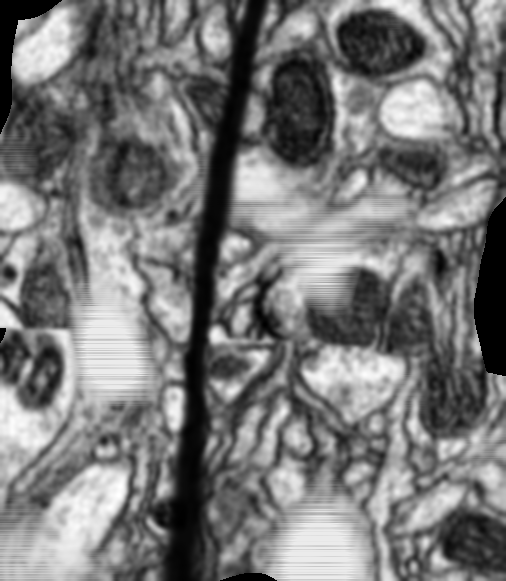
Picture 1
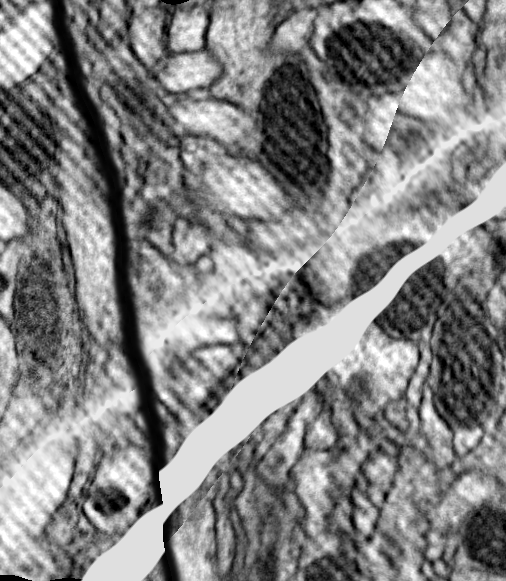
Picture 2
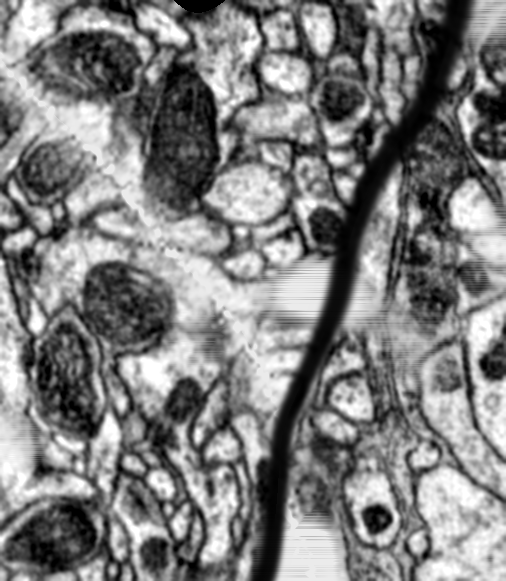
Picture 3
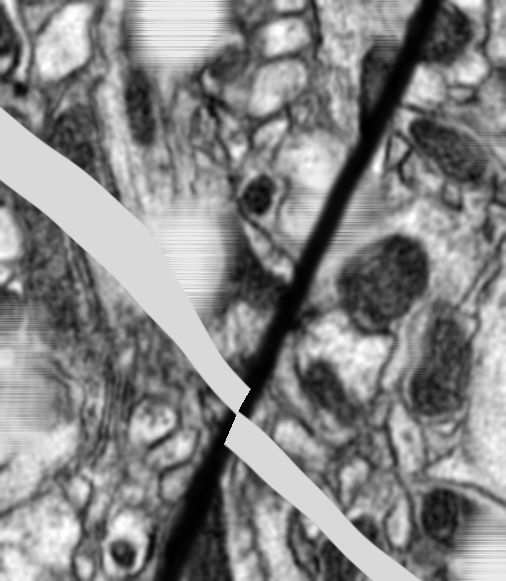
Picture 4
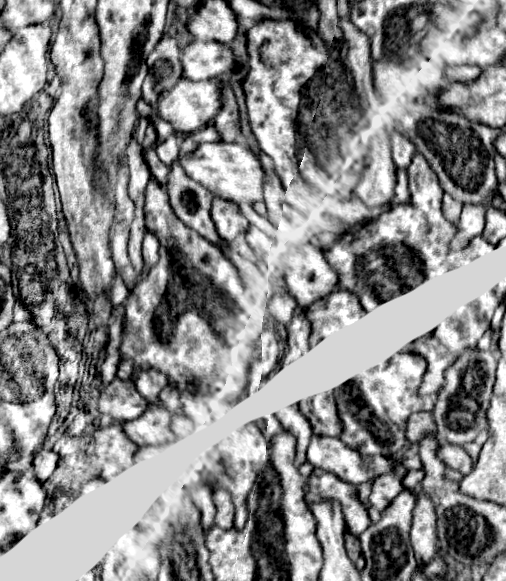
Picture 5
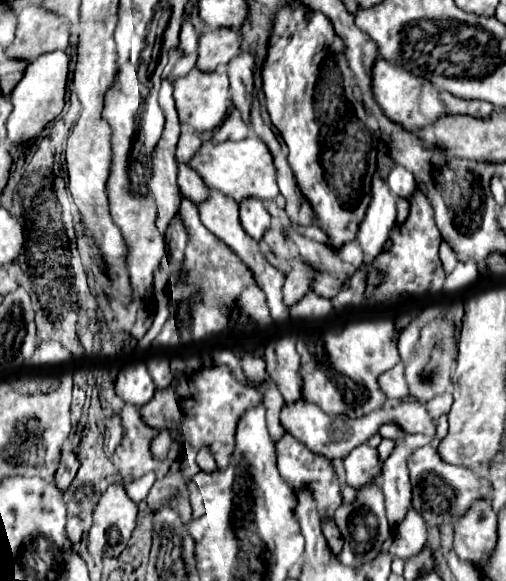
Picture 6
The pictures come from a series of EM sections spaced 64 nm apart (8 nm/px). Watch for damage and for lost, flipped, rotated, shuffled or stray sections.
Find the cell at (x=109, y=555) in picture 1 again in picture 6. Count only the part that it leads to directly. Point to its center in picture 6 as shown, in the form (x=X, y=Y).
(x=75, y=528)

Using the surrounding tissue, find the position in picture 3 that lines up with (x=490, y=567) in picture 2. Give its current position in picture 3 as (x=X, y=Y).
(x=66, y=564)

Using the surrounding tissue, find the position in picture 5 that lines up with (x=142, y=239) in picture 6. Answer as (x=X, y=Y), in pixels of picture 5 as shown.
(x=115, y=207)

